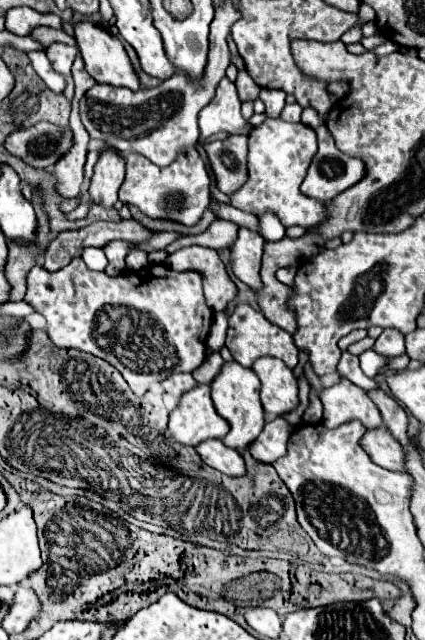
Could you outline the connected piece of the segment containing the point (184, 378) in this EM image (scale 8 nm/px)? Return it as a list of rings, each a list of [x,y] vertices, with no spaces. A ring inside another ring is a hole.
[[[178,373],[178,375],[172,375],[168,379],[162,381],[162,387],[166,389],[166,393],[170,395],[176,395],[176,397],[182,397],[184,393],[188,393],[190,389],[194,389],[198,383],[196,379],[192,377],[192,373]]]

